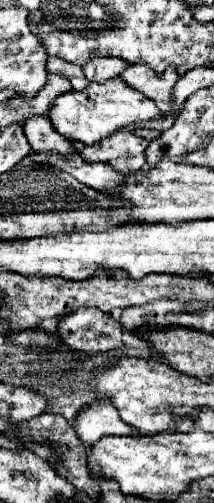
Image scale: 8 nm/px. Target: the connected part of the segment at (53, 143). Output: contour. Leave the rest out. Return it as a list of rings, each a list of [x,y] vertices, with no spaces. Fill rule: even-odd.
[[[29,116],[25,120],[25,136],[35,152],[59,152],[67,156],[67,152],[77,152],[65,136],[59,136],[47,116]]]

